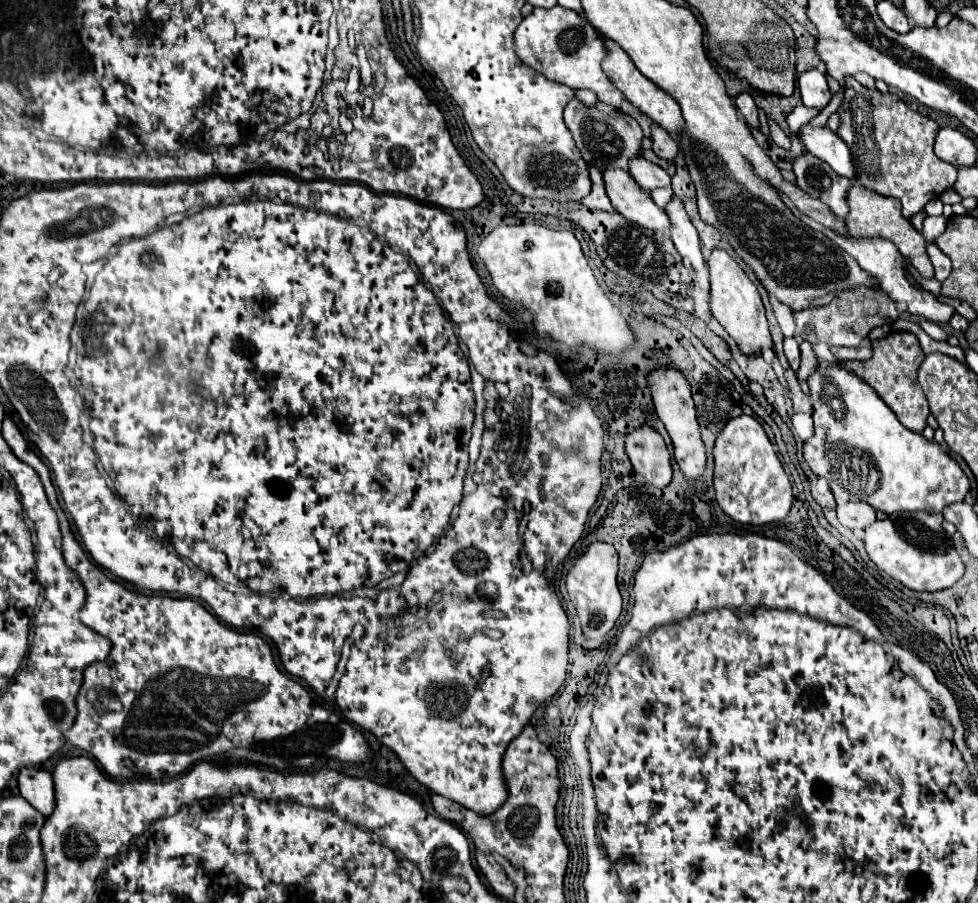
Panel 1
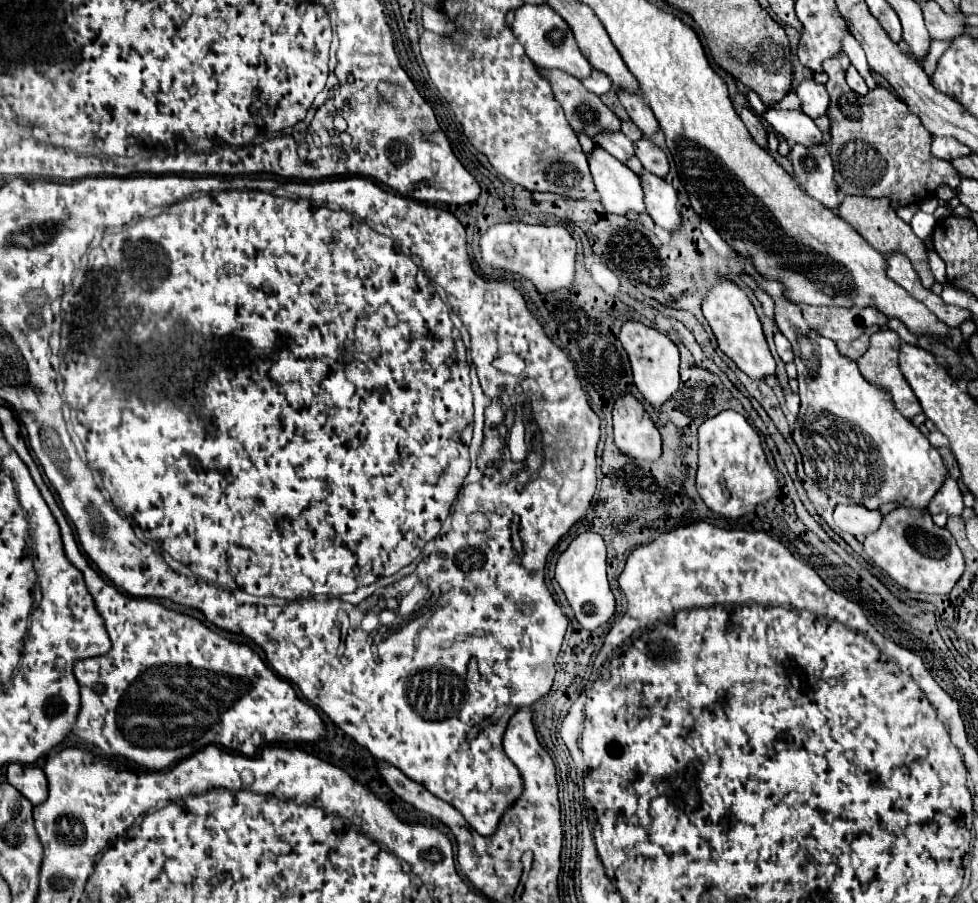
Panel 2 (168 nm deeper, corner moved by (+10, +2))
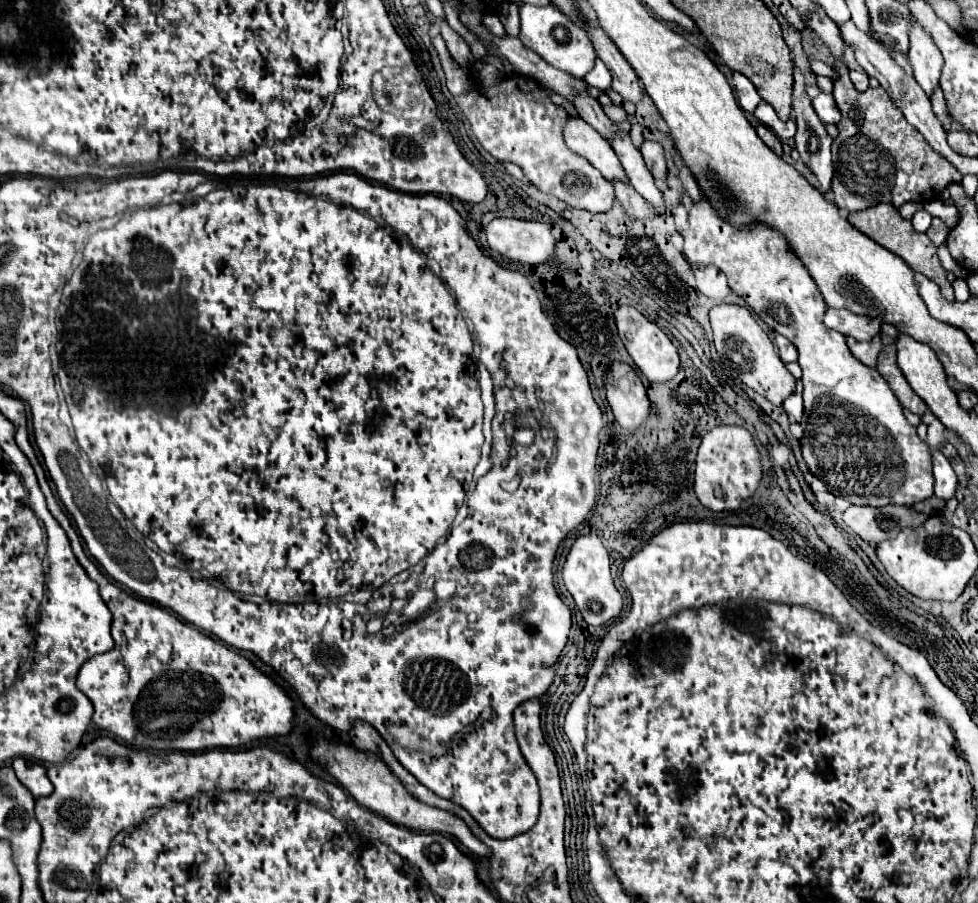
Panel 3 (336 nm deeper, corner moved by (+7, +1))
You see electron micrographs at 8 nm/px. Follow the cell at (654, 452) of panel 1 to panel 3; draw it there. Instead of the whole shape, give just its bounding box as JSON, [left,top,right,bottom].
[604,362,650,432]

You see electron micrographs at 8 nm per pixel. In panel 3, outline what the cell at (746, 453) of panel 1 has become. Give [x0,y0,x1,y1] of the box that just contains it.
[694,424,764,512]

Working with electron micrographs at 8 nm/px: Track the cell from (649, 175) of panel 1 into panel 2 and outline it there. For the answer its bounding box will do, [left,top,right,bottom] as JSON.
[597,129,633,163]

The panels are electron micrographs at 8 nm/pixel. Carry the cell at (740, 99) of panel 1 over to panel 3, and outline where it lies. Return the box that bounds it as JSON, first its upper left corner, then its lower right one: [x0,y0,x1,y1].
[756,124,782,156]

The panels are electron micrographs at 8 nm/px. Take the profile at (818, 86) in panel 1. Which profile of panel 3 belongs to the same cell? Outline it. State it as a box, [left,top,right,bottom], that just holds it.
[812,92,840,124]

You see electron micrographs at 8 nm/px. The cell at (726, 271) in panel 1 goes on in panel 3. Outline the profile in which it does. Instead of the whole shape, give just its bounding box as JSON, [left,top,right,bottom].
[710,304,794,404]

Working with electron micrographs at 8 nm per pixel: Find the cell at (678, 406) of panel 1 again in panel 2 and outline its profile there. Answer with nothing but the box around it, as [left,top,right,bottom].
[619,321,679,409]

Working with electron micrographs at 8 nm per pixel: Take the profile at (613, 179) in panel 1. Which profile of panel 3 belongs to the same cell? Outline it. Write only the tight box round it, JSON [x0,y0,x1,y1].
[564,118,630,184]

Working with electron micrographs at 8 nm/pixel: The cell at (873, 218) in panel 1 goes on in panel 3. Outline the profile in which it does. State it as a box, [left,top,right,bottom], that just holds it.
[848,204,954,300]

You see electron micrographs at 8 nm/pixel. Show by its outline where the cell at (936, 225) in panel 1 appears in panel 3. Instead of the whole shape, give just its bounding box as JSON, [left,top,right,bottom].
[912,210,932,232]

